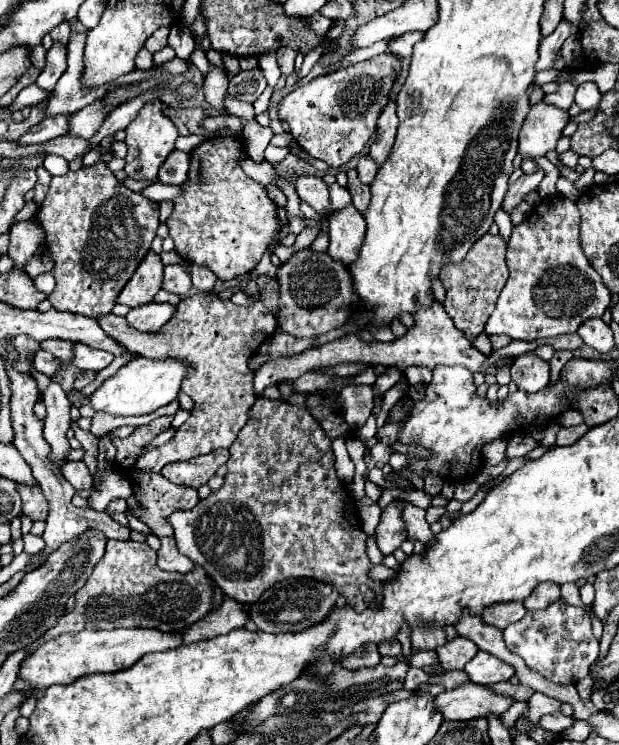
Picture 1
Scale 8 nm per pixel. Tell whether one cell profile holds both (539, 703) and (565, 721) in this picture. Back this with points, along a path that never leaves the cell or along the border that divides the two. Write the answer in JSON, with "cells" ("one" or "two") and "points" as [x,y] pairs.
{"cells":"two","points":[[538,725],[538,721],[544,715],[552,714],[553,712],[559,711]]}

